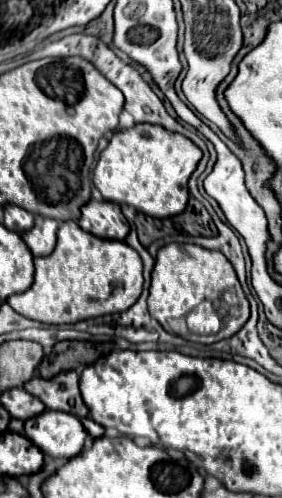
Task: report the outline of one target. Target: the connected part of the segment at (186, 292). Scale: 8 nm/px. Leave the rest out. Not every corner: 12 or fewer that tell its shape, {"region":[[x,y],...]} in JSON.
{"region":[[159,249],[149,313],[209,345],[247,323],[249,301],[225,255]]}

